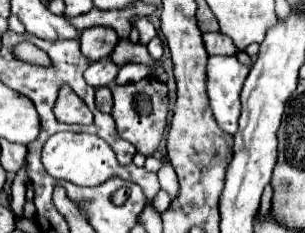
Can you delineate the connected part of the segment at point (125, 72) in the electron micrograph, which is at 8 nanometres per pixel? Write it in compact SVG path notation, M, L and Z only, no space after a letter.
M128 63L120 69L118 77L116 77L116 83L118 85L126 85L126 83L136 83L144 77L150 75L150 67L144 67L144 65L138 65L138 63Z

